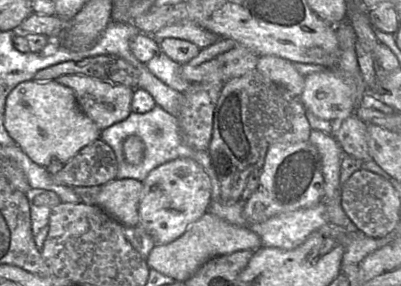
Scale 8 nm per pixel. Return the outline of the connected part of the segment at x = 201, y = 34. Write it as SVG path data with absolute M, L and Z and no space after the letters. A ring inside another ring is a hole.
M193 22L165 26L154 33L152 37L158 43L166 38L180 39L193 43L200 49L207 48L220 39L216 34L201 28Z

